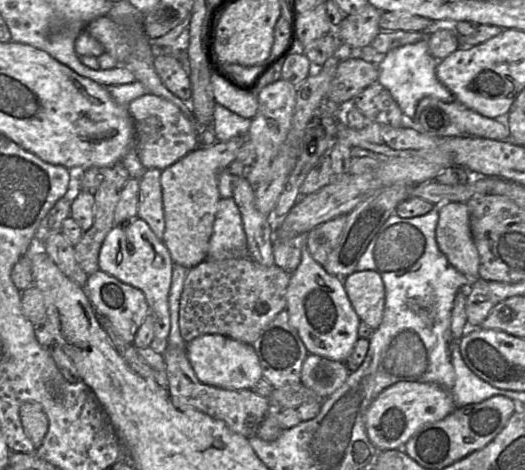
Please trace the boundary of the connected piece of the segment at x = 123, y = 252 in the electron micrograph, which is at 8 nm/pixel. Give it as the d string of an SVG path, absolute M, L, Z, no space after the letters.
M129 218L116 224L107 234L101 246L98 257L99 270L108 273L119 281L129 284L143 292L146 297L149 313L154 319L154 339L150 346L156 347L162 354L168 345L170 333L169 292L172 282L173 261L165 246L152 231L150 226L141 218Z

